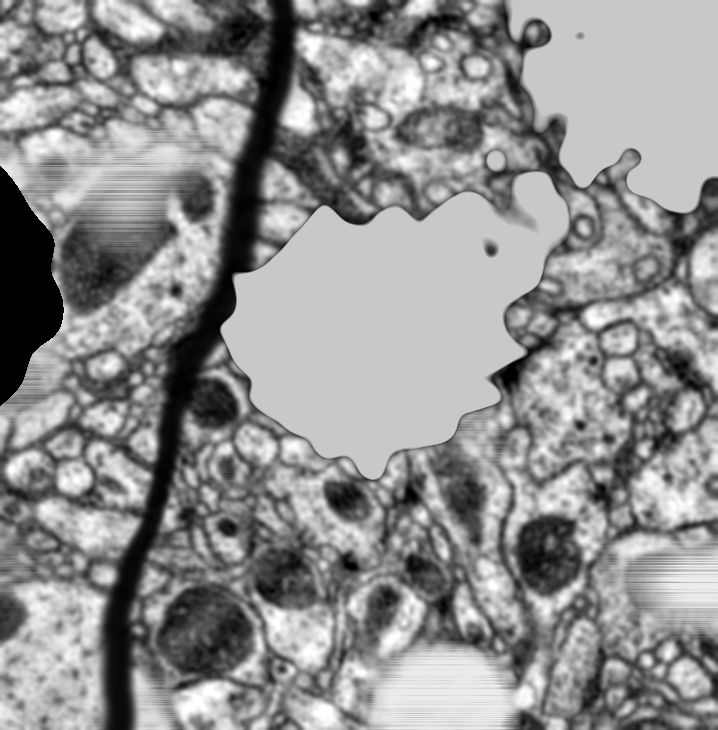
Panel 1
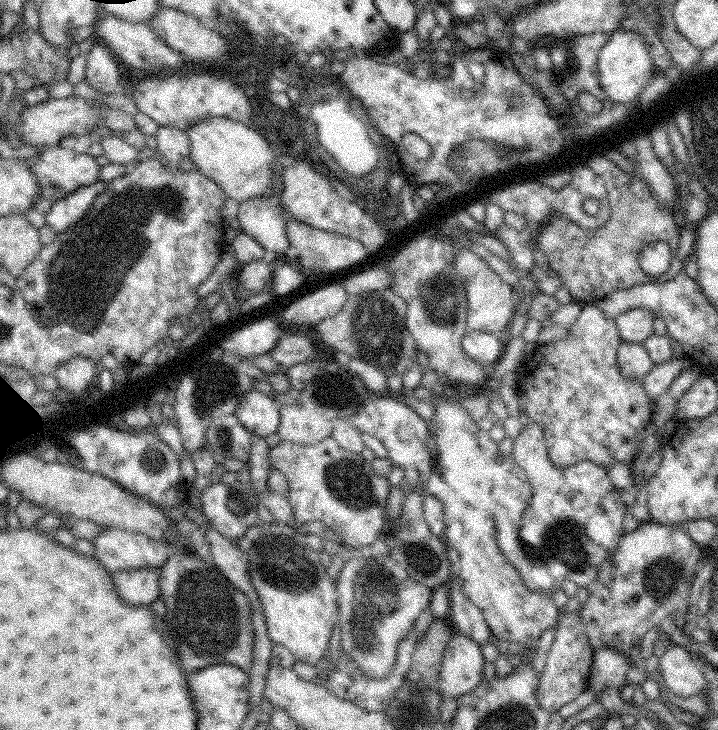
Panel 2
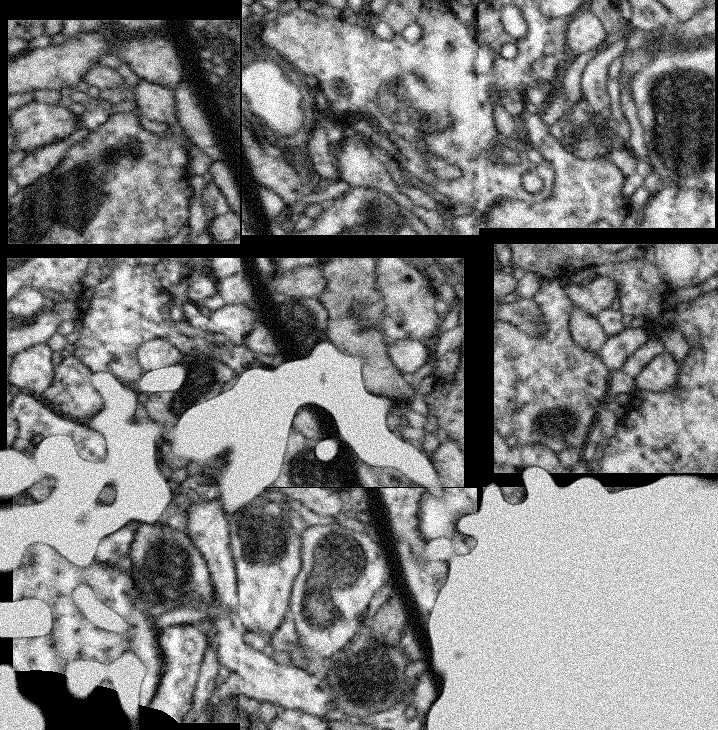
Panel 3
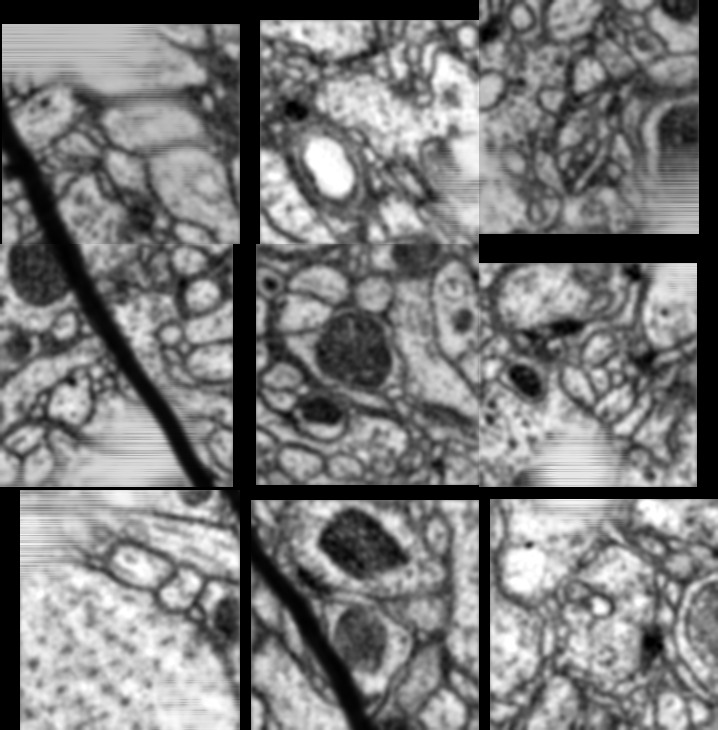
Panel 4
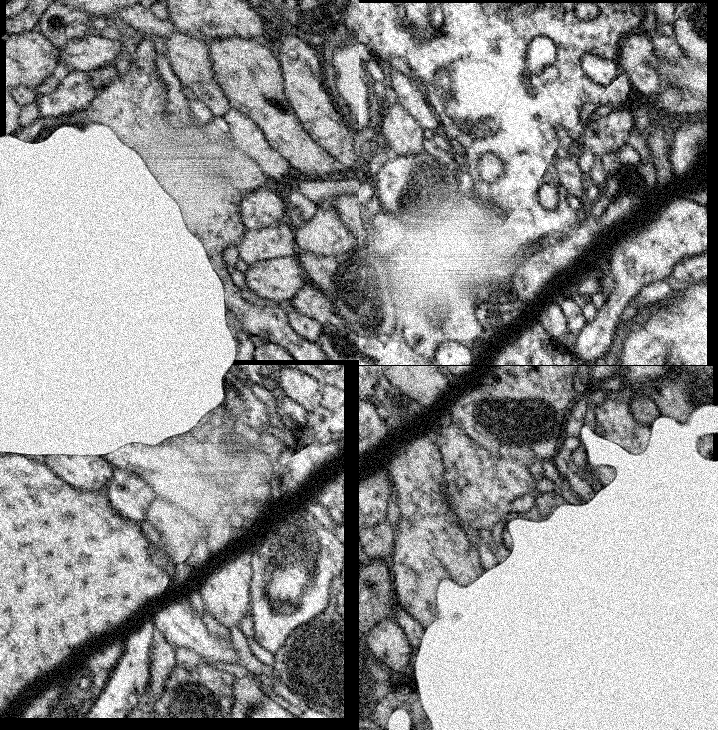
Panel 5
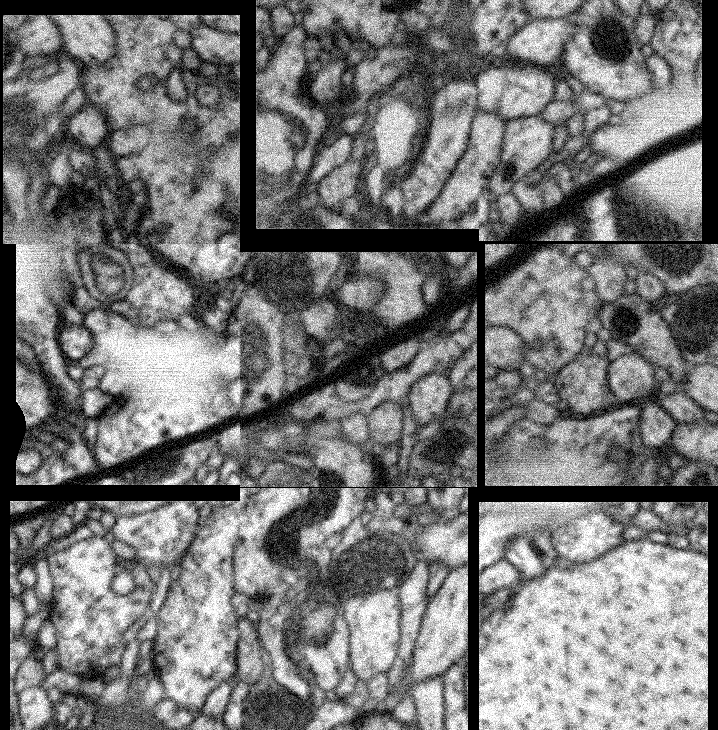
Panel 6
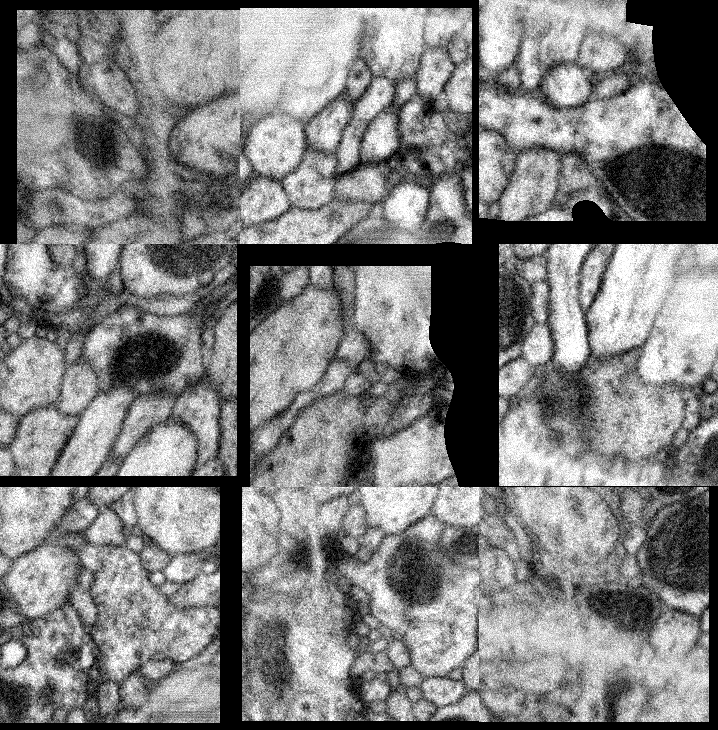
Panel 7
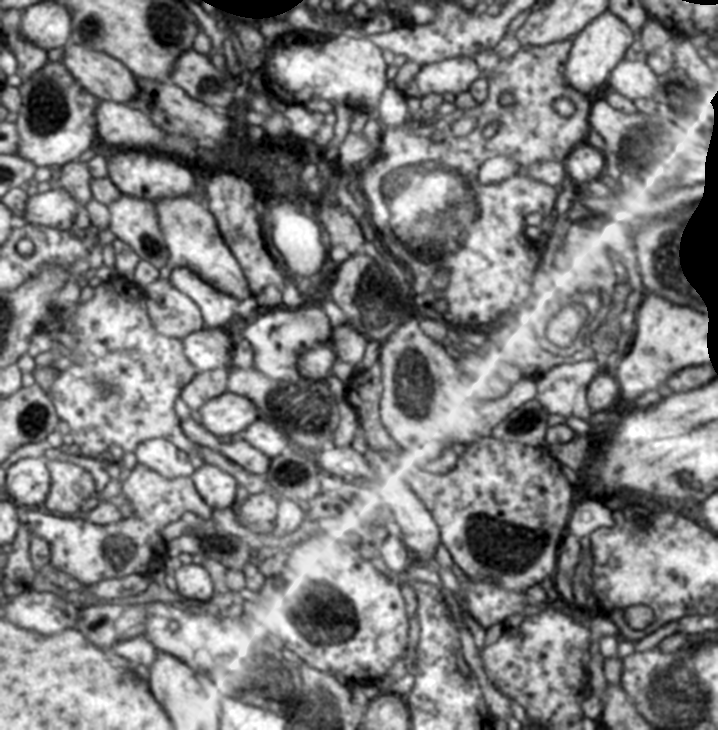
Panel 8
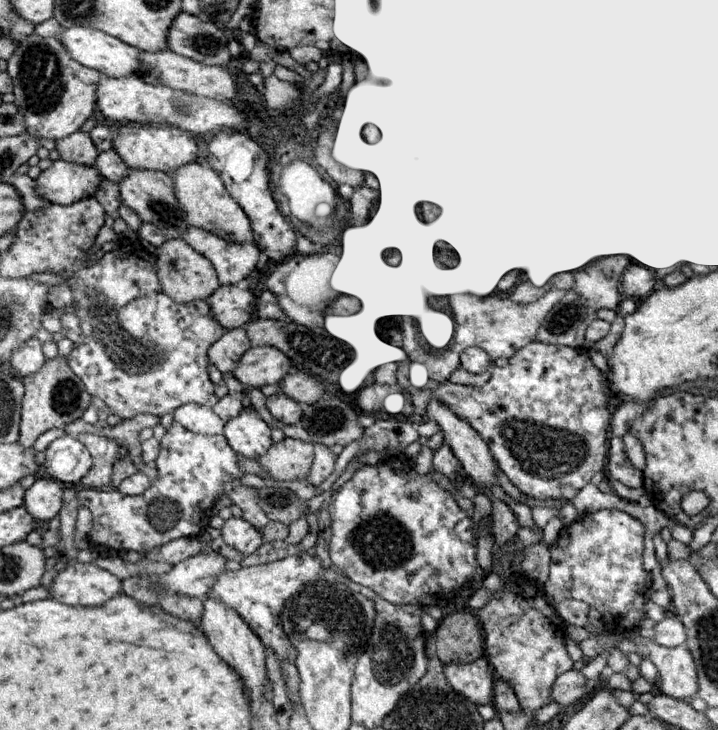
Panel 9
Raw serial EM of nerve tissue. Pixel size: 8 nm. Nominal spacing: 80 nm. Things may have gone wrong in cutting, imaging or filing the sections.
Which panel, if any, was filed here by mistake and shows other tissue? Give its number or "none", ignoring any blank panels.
7

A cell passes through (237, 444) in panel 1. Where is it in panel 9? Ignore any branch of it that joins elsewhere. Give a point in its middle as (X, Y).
(247, 435)

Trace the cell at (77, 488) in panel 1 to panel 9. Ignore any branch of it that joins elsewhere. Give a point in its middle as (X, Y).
(42, 501)

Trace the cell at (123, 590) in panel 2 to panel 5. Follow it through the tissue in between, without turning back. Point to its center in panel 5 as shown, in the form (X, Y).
(127, 493)

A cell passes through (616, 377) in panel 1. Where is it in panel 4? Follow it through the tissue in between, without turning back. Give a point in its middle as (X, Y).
(575, 381)

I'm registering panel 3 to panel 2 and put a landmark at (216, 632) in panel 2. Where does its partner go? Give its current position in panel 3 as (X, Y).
(179, 594)

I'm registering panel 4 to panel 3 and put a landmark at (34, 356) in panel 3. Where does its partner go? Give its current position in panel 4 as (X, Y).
(72, 390)

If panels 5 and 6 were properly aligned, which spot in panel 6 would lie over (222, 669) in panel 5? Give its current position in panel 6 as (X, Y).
(373, 713)

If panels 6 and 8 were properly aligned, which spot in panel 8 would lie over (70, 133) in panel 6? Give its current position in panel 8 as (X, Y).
(600, 168)

